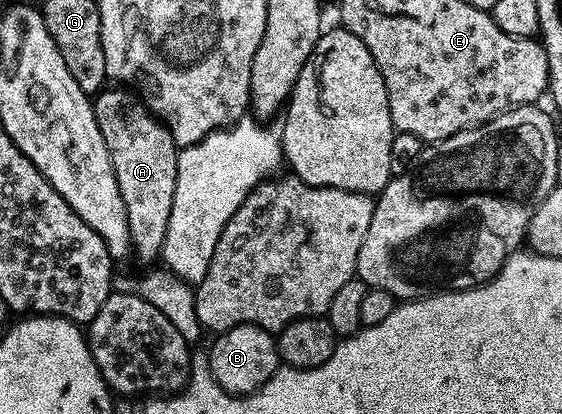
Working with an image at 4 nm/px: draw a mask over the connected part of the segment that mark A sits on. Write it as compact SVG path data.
M104 88L94 98L93 104L97 127L101 127L117 175L121 199L125 199L134 256L143 261L151 261L154 257L156 260L163 252L165 235L169 231L169 211L173 211L177 183L179 154L173 135L130 88Z

